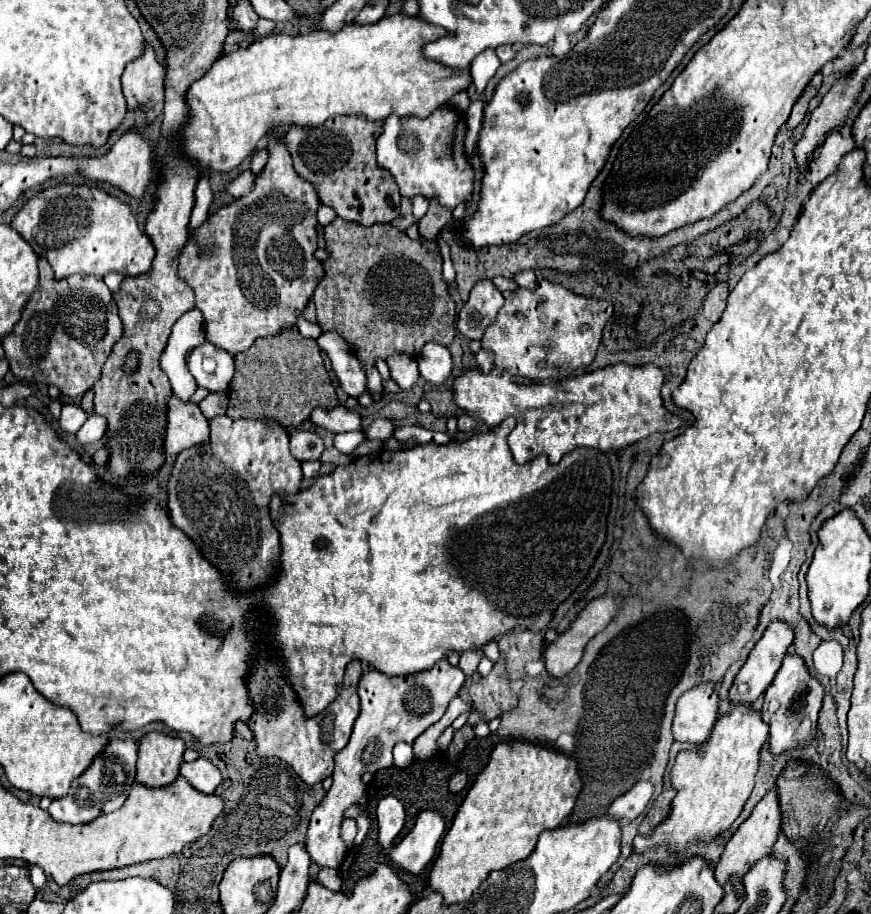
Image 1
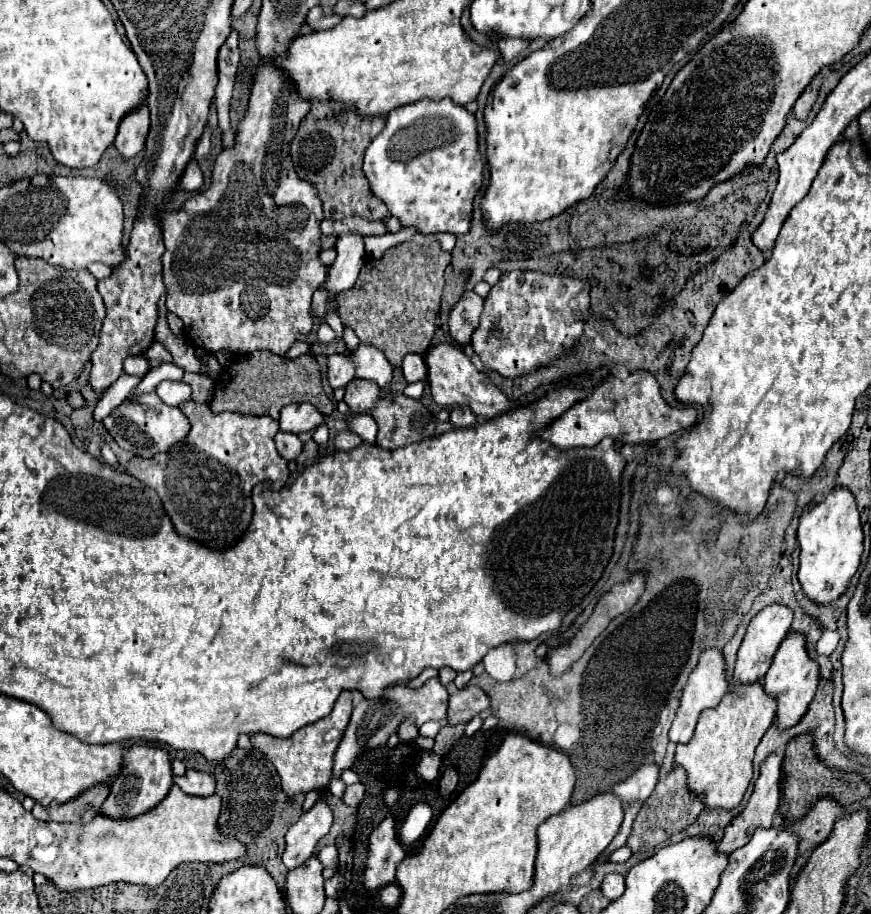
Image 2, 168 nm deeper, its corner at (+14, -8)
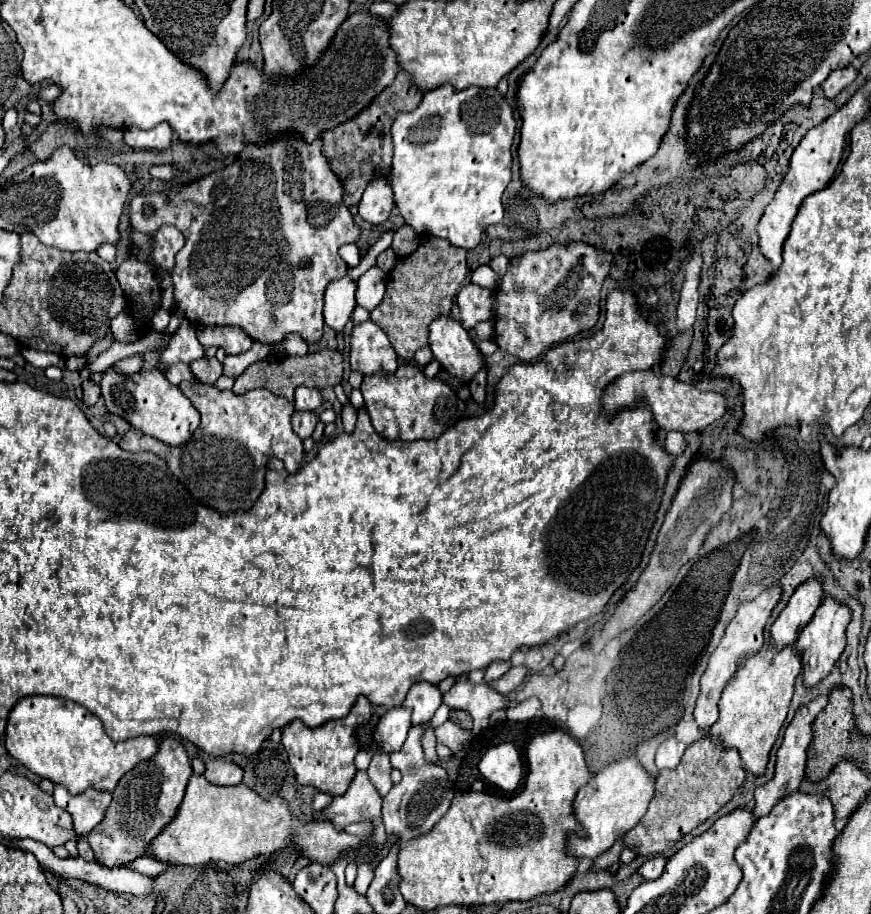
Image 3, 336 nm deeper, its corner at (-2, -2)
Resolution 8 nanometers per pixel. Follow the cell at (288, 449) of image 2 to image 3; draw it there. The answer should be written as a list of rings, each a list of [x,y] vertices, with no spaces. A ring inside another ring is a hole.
[[[294,411],[292,415],[292,427],[294,427],[294,433],[300,437],[300,439],[306,439],[312,435],[314,427],[318,423],[318,415],[314,411]]]

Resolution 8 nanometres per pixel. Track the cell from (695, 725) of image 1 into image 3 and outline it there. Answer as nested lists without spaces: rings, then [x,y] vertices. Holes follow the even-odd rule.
[[[770,585],[756,599],[742,603],[736,617],[728,623],[726,633],[724,633],[720,645],[710,655],[708,669],[702,675],[702,681],[700,681],[702,691],[700,691],[698,705],[696,705],[696,711],[694,711],[694,719],[696,719],[700,729],[710,729],[716,723],[716,719],[718,719],[718,699],[720,699],[720,695],[724,691],[726,681],[730,681],[732,673],[736,673],[738,659],[744,653],[758,653],[758,649],[762,649],[762,645],[764,645],[764,627],[766,627],[766,623],[768,623],[768,619],[772,615],[772,609],[780,601],[780,597],[782,597],[782,587],[780,585]]]

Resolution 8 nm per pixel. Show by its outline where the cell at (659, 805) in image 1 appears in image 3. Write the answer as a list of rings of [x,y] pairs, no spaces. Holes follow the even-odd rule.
[[[710,735],[694,741],[682,755],[676,769],[664,769],[656,779],[656,795],[642,821],[624,835],[624,847],[636,855],[654,857],[696,829],[700,823],[710,819],[722,805],[726,805],[736,789],[744,783],[744,767],[740,753],[732,747],[724,747]]]

